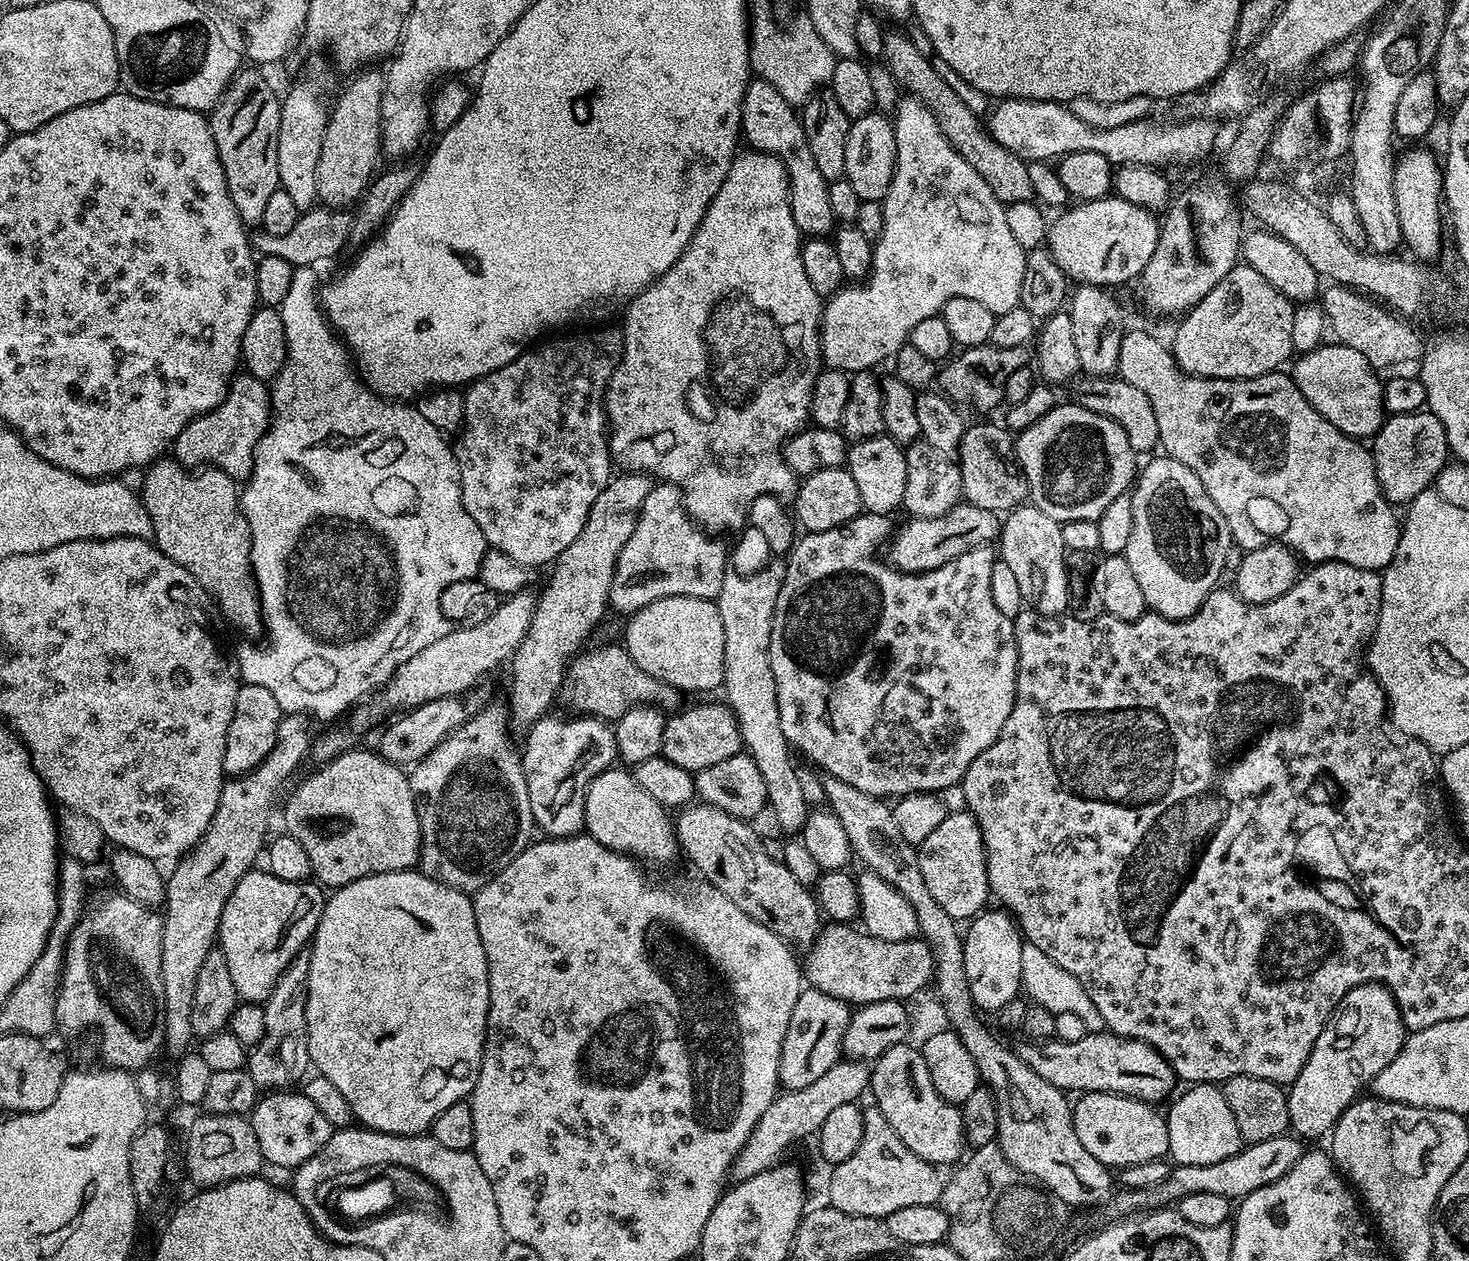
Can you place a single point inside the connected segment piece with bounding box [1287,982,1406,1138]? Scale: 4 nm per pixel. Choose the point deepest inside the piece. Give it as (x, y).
(1369, 1032)

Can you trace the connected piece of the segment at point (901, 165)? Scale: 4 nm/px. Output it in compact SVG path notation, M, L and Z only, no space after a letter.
M905 95L897 103L894 119L892 120L892 129L896 139L896 165L894 166L894 174L888 192L882 201L884 225L882 226L882 234L874 242L871 272L868 273L863 282L841 287L839 292L827 297L820 318L820 355L823 363L829 368L837 368L840 372L849 374L875 369L877 367L875 364L882 363L884 356L888 356L888 358L895 357L901 346L908 343L908 336L914 330L914 326L918 326L918 322L922 322L922 318L937 315L943 309L944 304L950 302L950 298L975 298L976 301L982 302L982 306L986 306L986 310L993 312L996 317L1006 314L1006 310L1014 310L1020 307L1022 274L1026 270L1026 250L1011 233L1005 205L1000 203L999 198L994 194L994 190L990 190L990 186L986 186L982 174L978 174L978 170L974 170L974 166L970 166L970 162L966 162L966 158L962 158L962 154L958 154L958 150L954 150L954 146L948 141L946 134L942 134L934 114L930 114L930 110L926 105L917 100L915 96Z

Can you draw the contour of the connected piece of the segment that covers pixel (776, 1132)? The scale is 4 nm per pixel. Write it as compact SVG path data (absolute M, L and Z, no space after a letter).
M851 1058L841 1059L818 1082L806 1086L802 1090L781 1091L771 1106L758 1118L750 1138L742 1146L742 1150L733 1158L730 1176L733 1181L749 1180L754 1174L762 1174L767 1168L774 1168L781 1163L788 1144L794 1144L806 1136L815 1137L819 1133L822 1122L838 1106L855 1104L870 1088L870 1068L865 1061Z

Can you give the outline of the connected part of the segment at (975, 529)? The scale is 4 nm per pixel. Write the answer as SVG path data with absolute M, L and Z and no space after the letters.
M961 502L954 505L950 510L946 510L946 514L941 514L938 518L912 518L907 522L909 524L901 532L899 529L891 537L890 545L892 544L893 560L891 560L891 563L899 571L919 574L921 572L929 572L934 568L941 568L946 562L950 562L970 550L991 545L999 537L1002 520L997 513L986 510L982 506L974 506L967 502Z

